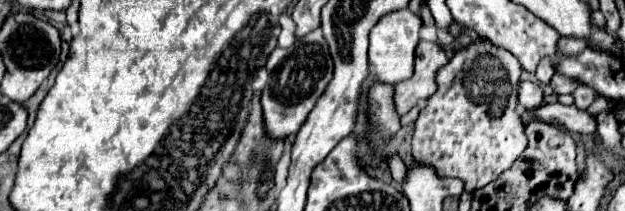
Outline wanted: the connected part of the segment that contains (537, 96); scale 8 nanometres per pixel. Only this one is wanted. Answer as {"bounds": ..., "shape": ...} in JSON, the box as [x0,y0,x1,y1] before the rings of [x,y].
{"bounds":[518,82,544,108],"shape":[[[522,82],[520,90],[518,90],[518,102],[524,108],[536,108],[538,104],[544,102],[542,88],[538,84],[534,84],[534,82]]]}

